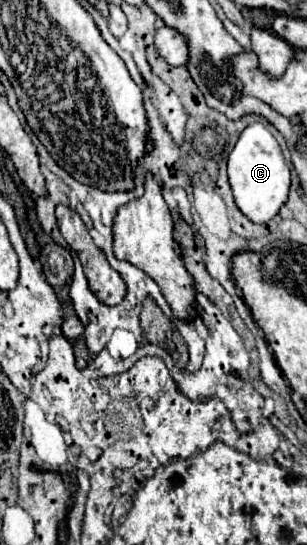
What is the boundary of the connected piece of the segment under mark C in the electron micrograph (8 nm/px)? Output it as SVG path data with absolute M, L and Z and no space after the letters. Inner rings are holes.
M252 123L240 133L240 139L228 157L228 177L238 209L252 223L268 223L288 199L290 169L286 167L278 141L262 123Z

